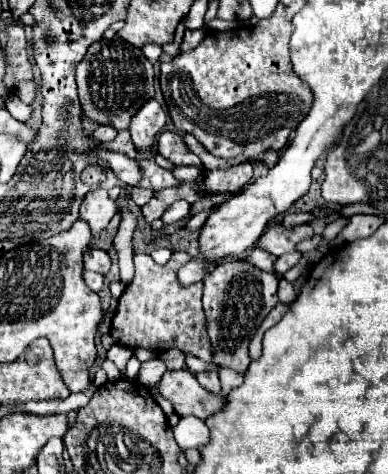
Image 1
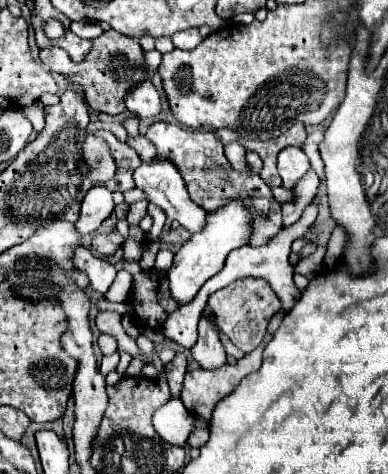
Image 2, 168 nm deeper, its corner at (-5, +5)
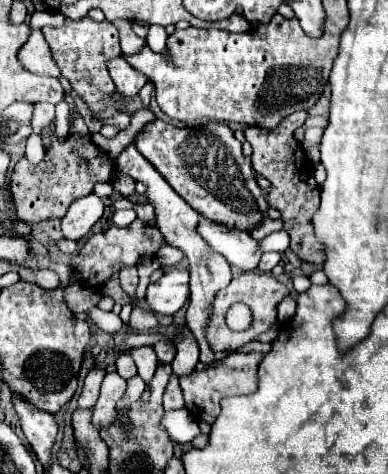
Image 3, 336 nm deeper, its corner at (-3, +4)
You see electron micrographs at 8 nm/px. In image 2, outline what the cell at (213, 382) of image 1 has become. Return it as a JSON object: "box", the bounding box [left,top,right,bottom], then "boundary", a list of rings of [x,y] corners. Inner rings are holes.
{"box":[191,305,227,369],"boundary":[[[205,305],[201,319],[199,319],[199,341],[191,349],[193,359],[203,367],[203,369],[219,369],[221,365],[227,363],[225,349],[221,345],[219,333],[215,333],[213,325],[213,311],[209,305]]]}

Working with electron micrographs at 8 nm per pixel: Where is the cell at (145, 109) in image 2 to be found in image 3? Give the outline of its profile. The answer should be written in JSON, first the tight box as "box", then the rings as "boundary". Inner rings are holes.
{"box":[107,58,147,98],"boundary":[[[123,58],[111,60],[107,68],[109,68],[109,74],[117,86],[117,94],[123,98],[137,96],[141,86],[147,82],[147,76],[141,72],[135,72],[135,68]]]}

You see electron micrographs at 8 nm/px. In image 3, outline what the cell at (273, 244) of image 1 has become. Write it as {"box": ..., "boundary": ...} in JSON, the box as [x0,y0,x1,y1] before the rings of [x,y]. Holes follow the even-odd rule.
{"box":[135,120,269,232],"boundary":[[[153,120],[137,134],[135,144],[137,144],[137,150],[169,182],[169,186],[189,206],[193,206],[201,216],[205,216],[217,224],[223,224],[227,228],[241,228],[243,232],[253,232],[253,228],[257,228],[261,224],[261,220],[265,218],[265,214],[269,210],[267,196],[259,188],[257,176],[241,152],[241,142],[235,140],[235,136],[227,124],[211,122],[201,128],[177,128],[163,120]]]}

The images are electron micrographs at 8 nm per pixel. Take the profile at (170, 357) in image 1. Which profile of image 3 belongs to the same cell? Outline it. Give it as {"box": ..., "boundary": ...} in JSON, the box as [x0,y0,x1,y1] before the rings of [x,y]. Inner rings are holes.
{"box":[163,374,183,410],"boundary":[[[171,374],[171,380],[169,380],[165,396],[163,396],[163,406],[165,406],[165,410],[183,406],[183,394],[181,394],[181,386],[179,386],[177,374]]]}

